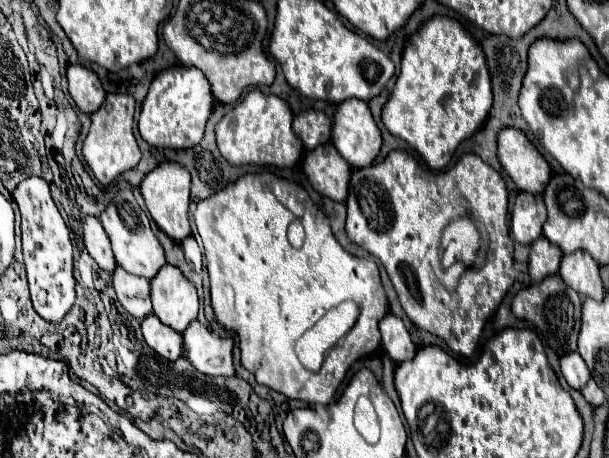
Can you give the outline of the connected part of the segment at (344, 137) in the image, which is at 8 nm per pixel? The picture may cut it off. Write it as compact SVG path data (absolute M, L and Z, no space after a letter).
M344 100L338 104L332 126L332 144L352 168L364 168L380 152L382 136L364 100Z

